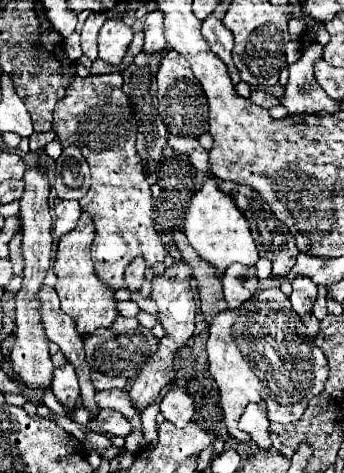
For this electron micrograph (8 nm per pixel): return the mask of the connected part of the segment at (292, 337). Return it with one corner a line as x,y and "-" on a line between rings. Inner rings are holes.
280,288
262,290
258,294
258,298
250,298
248,302
244,302
244,306
216,314
208,332
210,332
210,338
208,338
206,348
208,348
210,374
218,384
220,408
224,414
228,434
232,438
236,438
238,442
250,440
250,436
246,432
238,430
238,420
250,402
264,400
268,406
268,418
272,422
296,422
304,414
308,400
318,396
324,390
326,368
328,368
326,356
312,342
312,338
306,336
306,328
304,328
302,320
292,310
288,298
282,294

